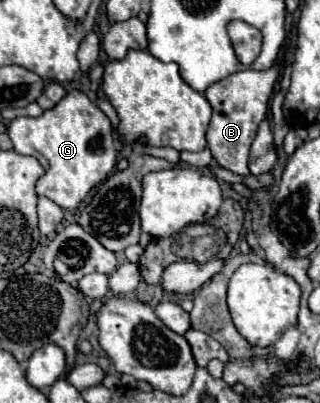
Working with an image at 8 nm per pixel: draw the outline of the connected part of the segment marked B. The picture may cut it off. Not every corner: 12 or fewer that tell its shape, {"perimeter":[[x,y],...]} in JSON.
{"perimeter":[[234,73],[204,91],[216,163],[238,175],[280,77]]}

